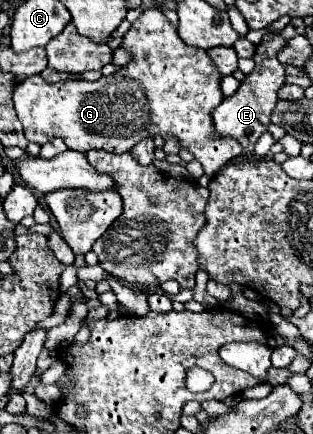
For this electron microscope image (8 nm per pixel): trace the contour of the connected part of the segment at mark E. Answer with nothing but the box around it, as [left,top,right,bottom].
[212,38,286,156]

